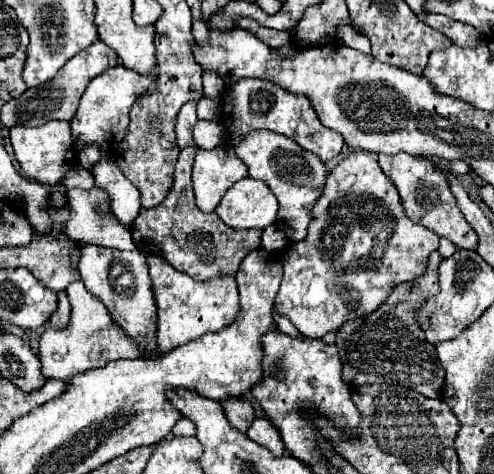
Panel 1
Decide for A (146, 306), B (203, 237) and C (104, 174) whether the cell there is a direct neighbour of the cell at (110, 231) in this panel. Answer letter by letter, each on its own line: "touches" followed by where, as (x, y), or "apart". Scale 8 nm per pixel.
A: touches (109, 247)
B: touches (132, 237)
C: touches (109, 204)

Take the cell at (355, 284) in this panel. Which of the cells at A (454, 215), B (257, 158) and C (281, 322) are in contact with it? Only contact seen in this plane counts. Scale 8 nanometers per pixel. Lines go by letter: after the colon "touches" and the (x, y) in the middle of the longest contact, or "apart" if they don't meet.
A: touches (401, 201)
B: touches (311, 211)
C: touches (288, 319)

